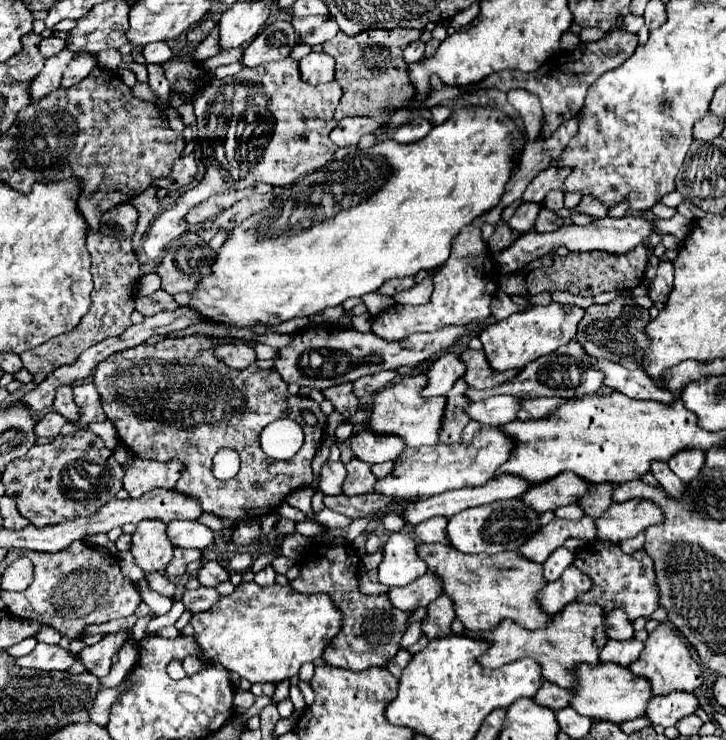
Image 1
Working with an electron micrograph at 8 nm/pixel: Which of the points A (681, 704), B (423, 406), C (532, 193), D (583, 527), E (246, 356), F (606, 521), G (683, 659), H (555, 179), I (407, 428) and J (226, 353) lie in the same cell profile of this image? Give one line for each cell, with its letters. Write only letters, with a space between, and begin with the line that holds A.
A
B I
C H
D
E J
F
G

